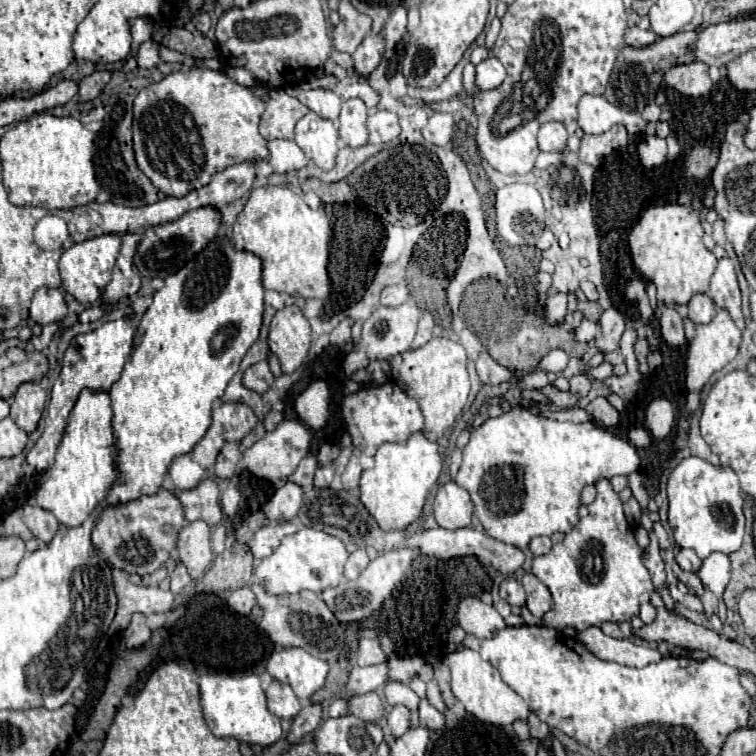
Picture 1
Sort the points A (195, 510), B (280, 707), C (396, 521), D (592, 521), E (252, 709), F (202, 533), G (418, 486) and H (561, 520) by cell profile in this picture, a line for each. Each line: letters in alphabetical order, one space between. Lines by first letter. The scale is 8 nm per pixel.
A
B
C G
D
E
F
H

